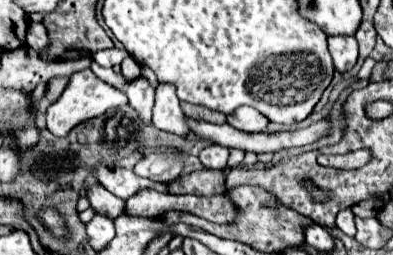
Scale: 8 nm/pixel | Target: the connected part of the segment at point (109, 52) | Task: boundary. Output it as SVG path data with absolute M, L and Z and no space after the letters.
M112 47L112 49L104 49L104 51L98 51L92 59L100 65L100 67L112 67L112 65L118 65L118 63L122 63L122 59L126 57L128 53L126 51L120 51L120 49L116 49L116 47Z

